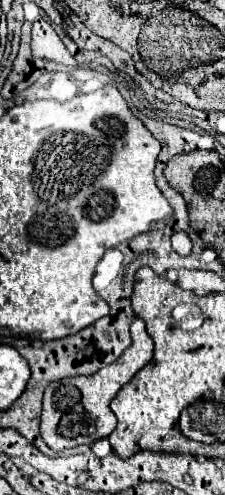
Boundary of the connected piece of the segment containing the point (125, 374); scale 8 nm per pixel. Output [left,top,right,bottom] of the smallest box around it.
[41,318,153,452]

